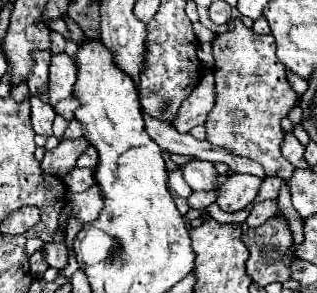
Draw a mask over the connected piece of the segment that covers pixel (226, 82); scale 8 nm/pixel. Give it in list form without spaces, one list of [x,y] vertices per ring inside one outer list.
[[[237,19],[233,31],[215,37],[213,57],[217,99],[205,121],[207,141],[261,163],[267,175],[289,179],[295,167],[281,155],[285,137],[281,119],[299,103],[299,95],[291,89],[287,69],[275,55],[273,35],[257,35]]]

